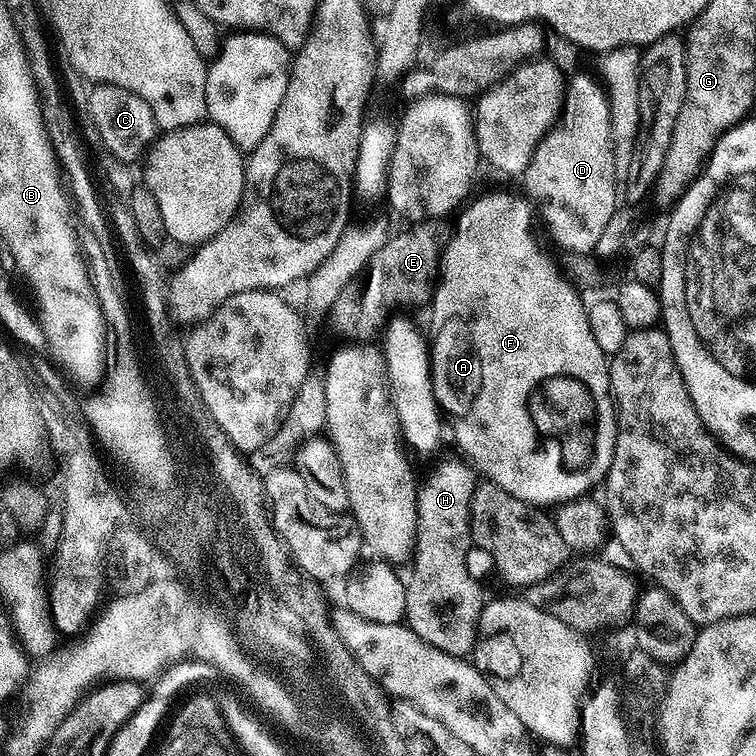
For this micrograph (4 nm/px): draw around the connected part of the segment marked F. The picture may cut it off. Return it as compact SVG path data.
M492 192L489 196L480 196L474 200L459 213L460 222L455 223L447 239L446 247L443 249L439 284L430 301L430 304L440 304L440 308L460 308L460 312L464 312L464 316L472 320L472 332L476 332L476 344L480 344L480 352L484 352L484 392L480 392L480 404L476 404L476 428L460 428L459 440L464 440L464 447L459 451L483 475L485 472L488 475L485 477L491 483L497 484L502 490L514 494L514 498L525 500L528 504L559 506L565 504L567 500L579 500L585 494L591 493L588 491L595 484L597 487L608 475L608 467L616 449L616 409L608 382L609 357L602 350L602 346L598 346L598 341L590 331L588 309L585 301L580 301L581 293L576 284L564 275L559 263L555 259L551 260L532 237L534 212L529 201L523 195L511 196L508 192Z

